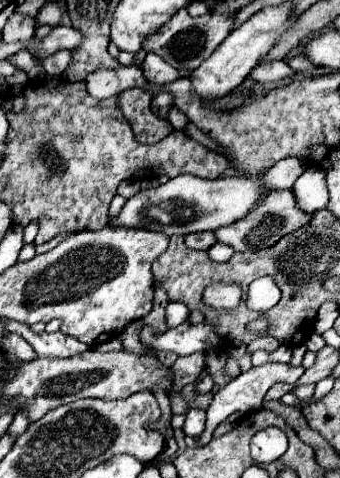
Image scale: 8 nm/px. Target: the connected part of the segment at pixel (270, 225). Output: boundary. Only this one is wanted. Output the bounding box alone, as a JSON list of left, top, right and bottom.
[215,191,311,251]

